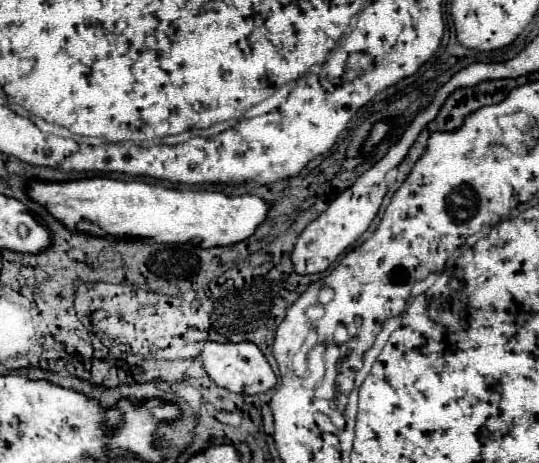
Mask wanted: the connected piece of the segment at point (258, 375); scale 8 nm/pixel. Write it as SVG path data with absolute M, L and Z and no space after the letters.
M205 342L203 352L201 352L201 360L203 360L203 366L205 366L209 378L217 386L227 388L231 392L263 394L277 384L277 376L275 376L273 368L269 366L267 358L259 350L259 346L255 346L253 342L237 342L237 344L235 342L225 342L225 344Z

